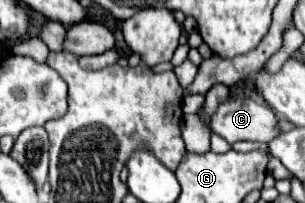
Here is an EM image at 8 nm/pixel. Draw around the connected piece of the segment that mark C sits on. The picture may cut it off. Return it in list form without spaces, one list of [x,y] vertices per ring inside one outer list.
[[[237,95],[231,97],[227,103],[221,103],[215,115],[211,117],[209,127],[213,133],[221,135],[229,143],[267,143],[281,133],[277,115],[267,105],[261,105],[245,95]]]

